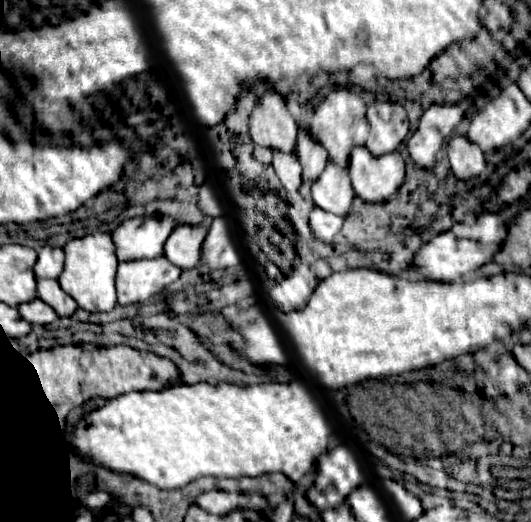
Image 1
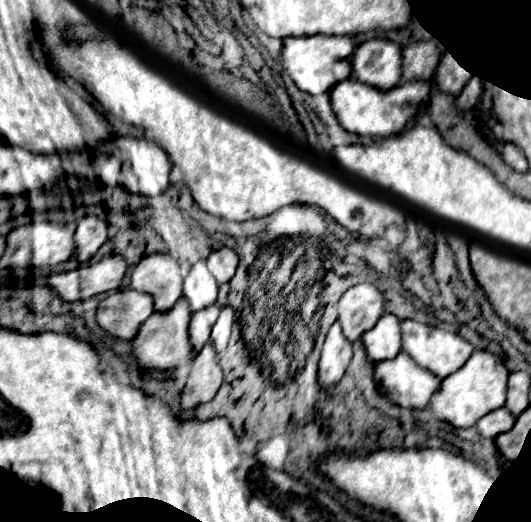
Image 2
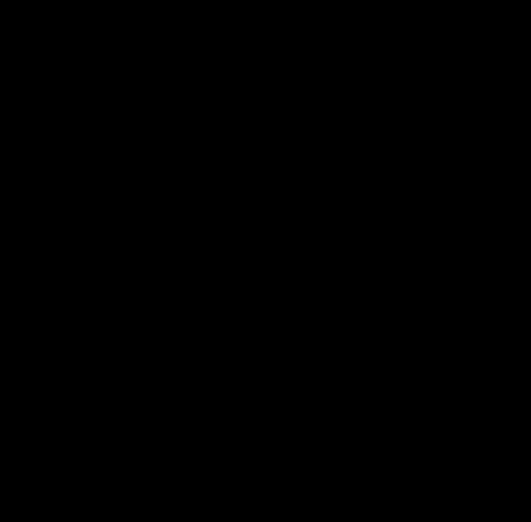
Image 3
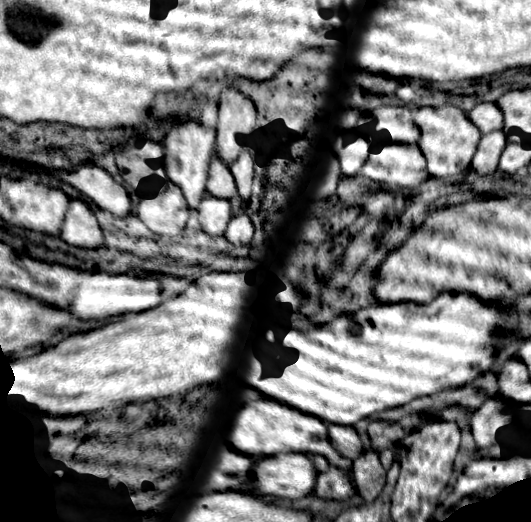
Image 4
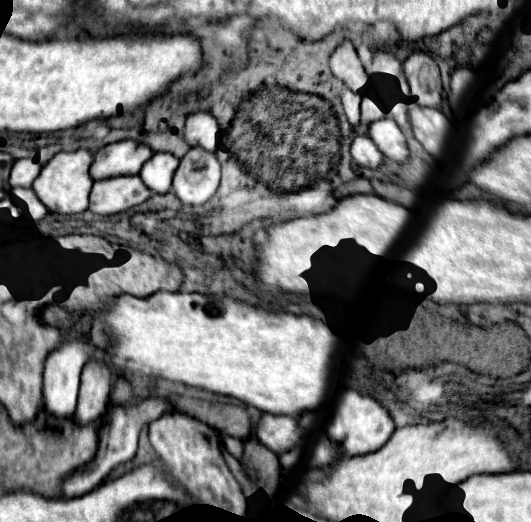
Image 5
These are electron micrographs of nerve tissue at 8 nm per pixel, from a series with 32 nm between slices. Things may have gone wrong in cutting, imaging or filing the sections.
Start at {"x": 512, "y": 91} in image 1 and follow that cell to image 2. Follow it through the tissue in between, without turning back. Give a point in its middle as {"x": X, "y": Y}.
{"x": 34, "y": 244}

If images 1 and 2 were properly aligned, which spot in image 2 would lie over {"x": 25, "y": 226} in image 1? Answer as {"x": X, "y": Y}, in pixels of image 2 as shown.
{"x": 481, "y": 466}

